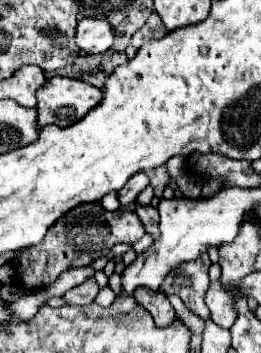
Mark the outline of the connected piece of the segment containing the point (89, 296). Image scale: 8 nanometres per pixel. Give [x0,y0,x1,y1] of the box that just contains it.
[64,279,100,305]

